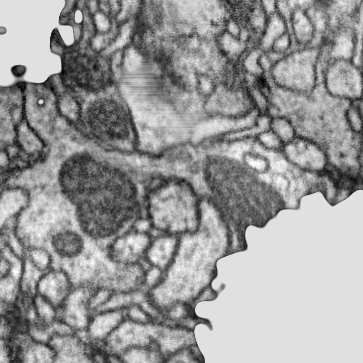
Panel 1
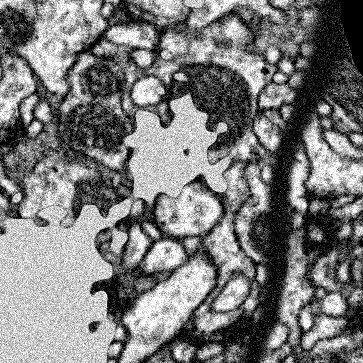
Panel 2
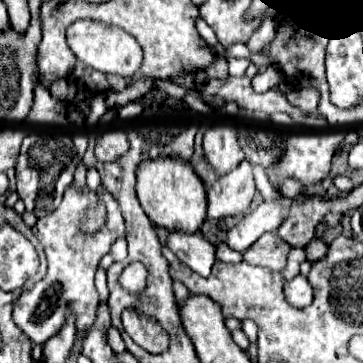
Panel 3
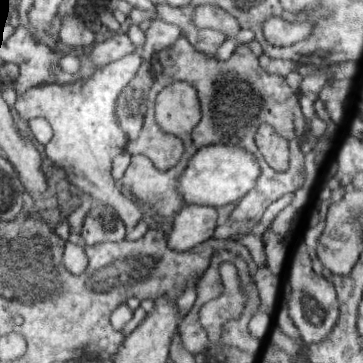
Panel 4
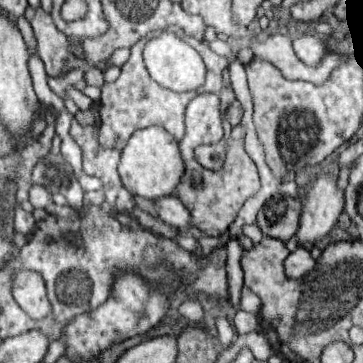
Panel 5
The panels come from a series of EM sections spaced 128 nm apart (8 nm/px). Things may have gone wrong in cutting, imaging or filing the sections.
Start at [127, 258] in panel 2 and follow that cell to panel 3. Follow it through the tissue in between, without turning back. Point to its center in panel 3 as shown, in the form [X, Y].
[266, 217]

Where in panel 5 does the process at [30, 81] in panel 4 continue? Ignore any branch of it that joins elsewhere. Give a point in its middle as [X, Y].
[310, 50]

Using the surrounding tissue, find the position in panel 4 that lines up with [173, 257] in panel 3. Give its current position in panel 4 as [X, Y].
[206, 241]

